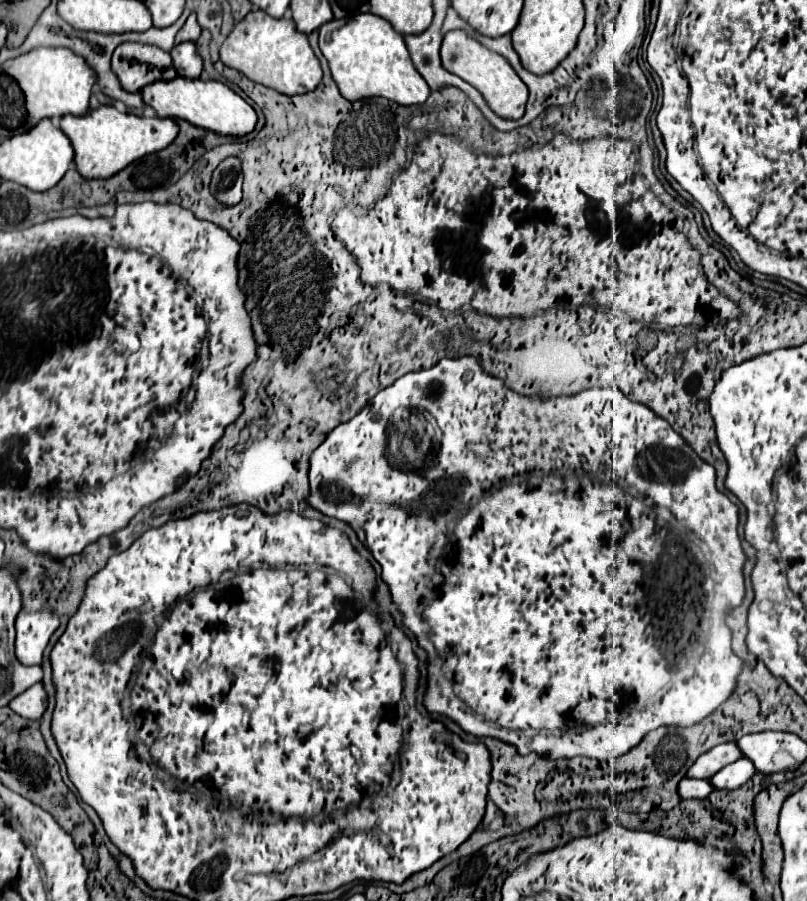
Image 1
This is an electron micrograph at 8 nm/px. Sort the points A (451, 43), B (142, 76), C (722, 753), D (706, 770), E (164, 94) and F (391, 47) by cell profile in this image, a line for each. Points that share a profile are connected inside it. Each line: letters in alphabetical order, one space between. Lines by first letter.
A
B
C D
E
F

